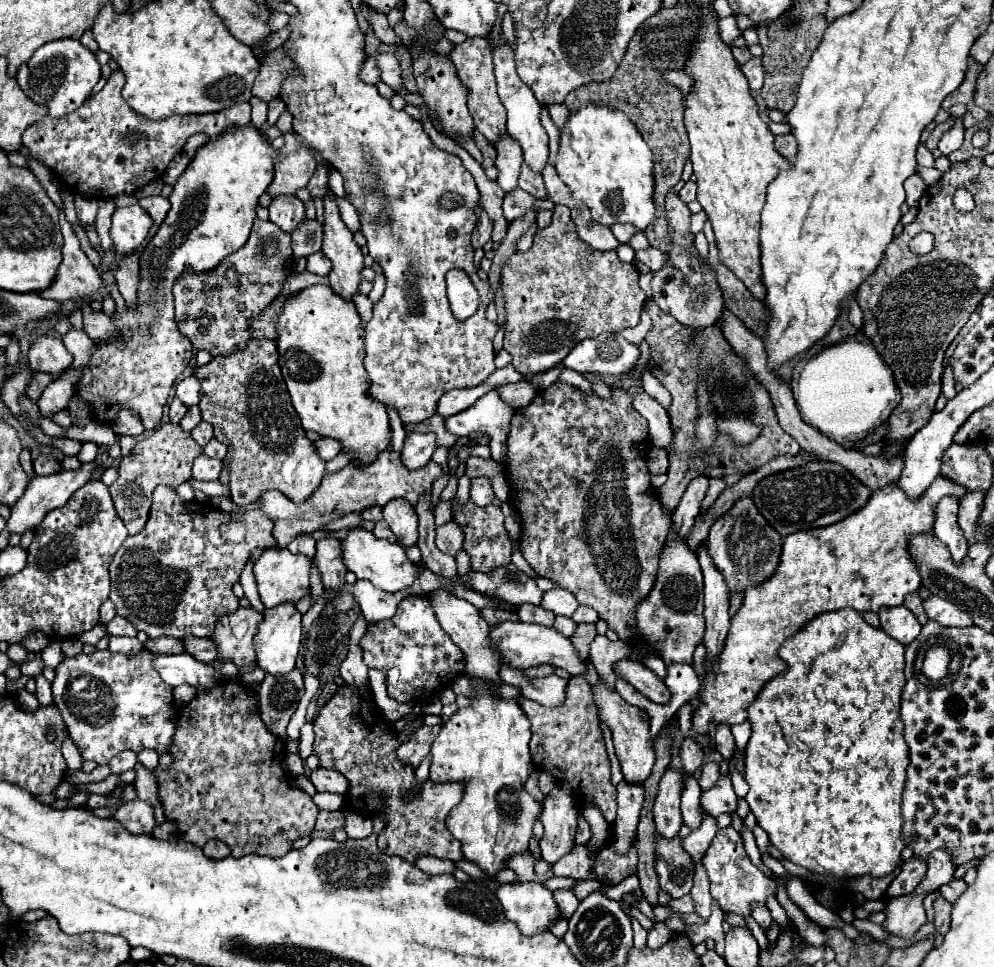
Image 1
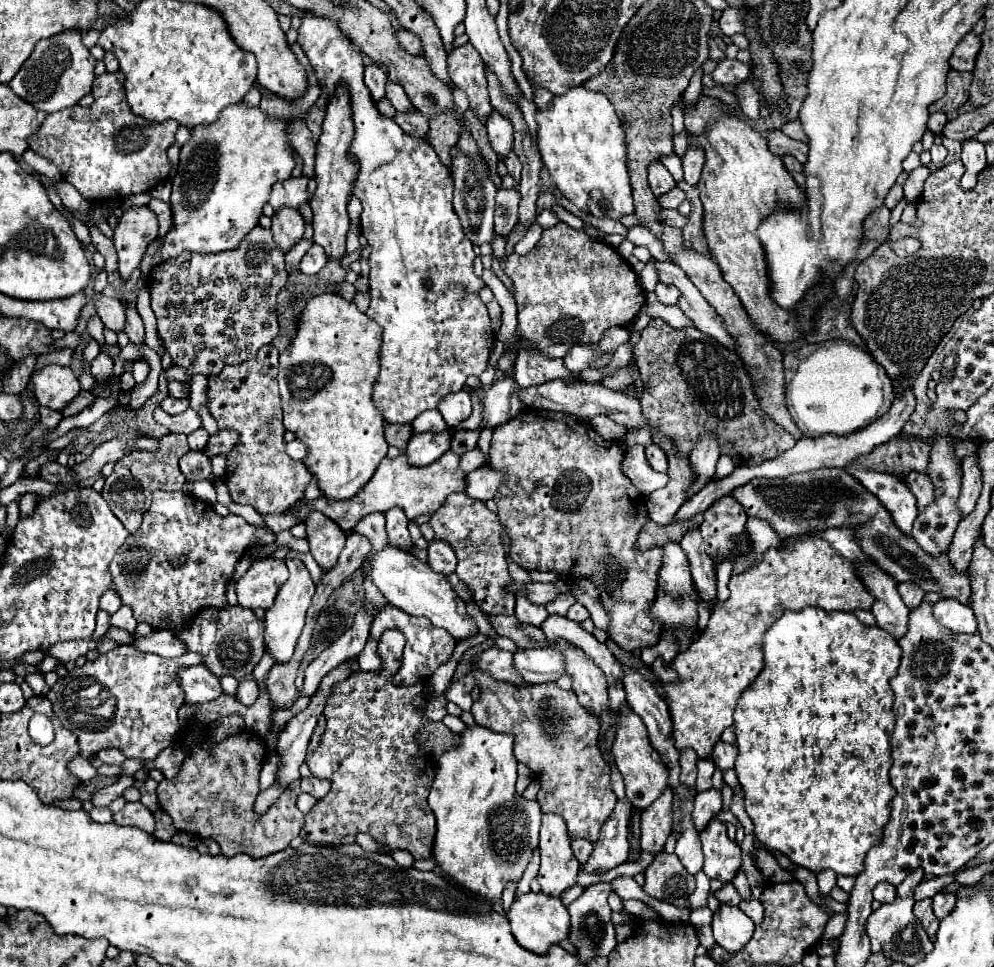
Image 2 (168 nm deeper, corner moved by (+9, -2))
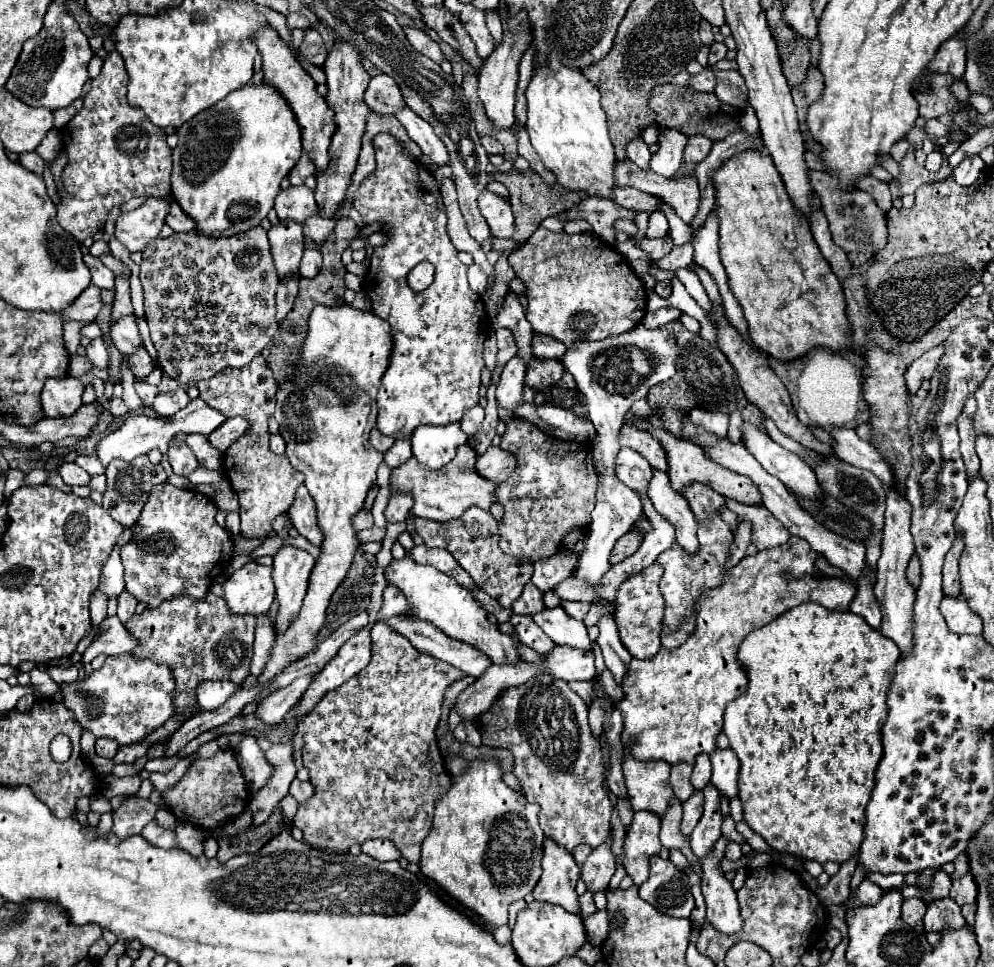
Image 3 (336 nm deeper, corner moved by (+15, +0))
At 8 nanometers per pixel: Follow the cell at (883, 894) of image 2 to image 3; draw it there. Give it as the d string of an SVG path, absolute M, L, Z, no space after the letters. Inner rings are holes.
M865 878L857 888L857 898L863 906L871 906L871 904L877 904L883 898L883 890L877 884L873 884L871 880Z

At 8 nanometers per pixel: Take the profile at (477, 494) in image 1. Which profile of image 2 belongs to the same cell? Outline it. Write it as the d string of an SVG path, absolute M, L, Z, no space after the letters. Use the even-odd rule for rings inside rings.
M485 464L483 468L473 470L467 476L467 496L475 498L475 500L491 500L495 496L495 492L499 490L499 486L505 482L505 472L501 470L493 470L489 464Z

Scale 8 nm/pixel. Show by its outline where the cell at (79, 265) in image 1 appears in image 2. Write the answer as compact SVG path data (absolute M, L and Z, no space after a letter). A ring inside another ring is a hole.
M95 294L95 306L97 306L97 312L99 316L103 318L103 324L105 328L113 330L113 332L123 332L125 330L125 324L127 324L127 316L125 316L125 306L121 300L115 300L115 298L107 298L103 294Z

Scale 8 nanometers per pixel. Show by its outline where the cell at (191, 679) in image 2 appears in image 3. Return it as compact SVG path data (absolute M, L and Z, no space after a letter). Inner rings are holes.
M203 680L197 684L195 694L197 702L203 710L215 710L219 708L239 686L229 682L229 680Z

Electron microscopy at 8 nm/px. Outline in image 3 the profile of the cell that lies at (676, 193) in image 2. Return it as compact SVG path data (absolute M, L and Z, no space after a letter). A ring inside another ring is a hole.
M617 188L617 192L613 192L611 198L617 200L623 208L631 208L631 210L639 210L639 212L643 212L643 210L655 212L665 204L661 198L645 194L637 188Z

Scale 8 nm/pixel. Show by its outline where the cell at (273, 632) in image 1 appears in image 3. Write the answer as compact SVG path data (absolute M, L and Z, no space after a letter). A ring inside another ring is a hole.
M281 546L281 550L273 556L273 582L277 590L275 600L279 604L273 628L277 634L283 634L297 618L301 602L307 594L313 566L315 558L307 550L295 546Z

